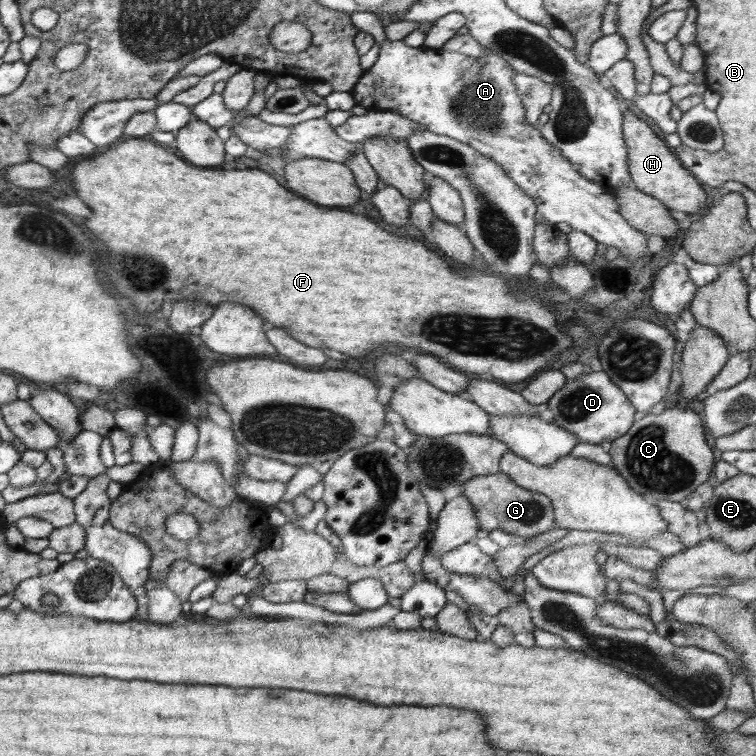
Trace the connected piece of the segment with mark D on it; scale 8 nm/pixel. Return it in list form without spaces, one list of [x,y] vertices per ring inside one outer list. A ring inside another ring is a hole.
[[[603,370],[586,372],[574,381],[567,380],[565,386],[547,403],[554,414],[553,423],[576,434],[582,443],[611,443],[626,434],[639,416],[626,394],[614,385]]]

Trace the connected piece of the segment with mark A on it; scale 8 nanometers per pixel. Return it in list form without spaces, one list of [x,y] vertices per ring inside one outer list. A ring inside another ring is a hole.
[[[386,39],[376,62],[371,68],[363,71],[350,92],[355,104],[366,110],[398,111],[398,114],[426,126],[430,132],[458,140],[471,146],[482,156],[494,160],[495,164],[502,166],[506,174],[536,202],[536,221],[544,221],[550,225],[567,222],[572,229],[590,235],[596,242],[601,242],[607,247],[616,247],[622,252],[622,256],[635,265],[645,266],[650,263],[651,255],[647,249],[649,236],[626,222],[620,214],[615,195],[606,192],[598,183],[582,177],[578,169],[574,169],[572,162],[562,157],[562,151],[554,148],[554,145],[542,137],[540,126],[535,127],[526,121],[526,107],[522,105],[522,97],[516,92],[516,85],[512,81],[517,72],[508,61],[492,50],[483,48],[483,52],[485,54],[480,57],[468,57],[460,52],[444,50],[442,47],[412,48],[403,40]]]

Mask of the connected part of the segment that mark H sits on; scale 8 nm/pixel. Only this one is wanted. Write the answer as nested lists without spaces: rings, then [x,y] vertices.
[[[629,109],[623,113],[622,132],[628,148],[628,170],[632,183],[638,190],[657,198],[668,210],[696,214],[707,207],[706,192],[699,180],[682,166],[665,141]]]

